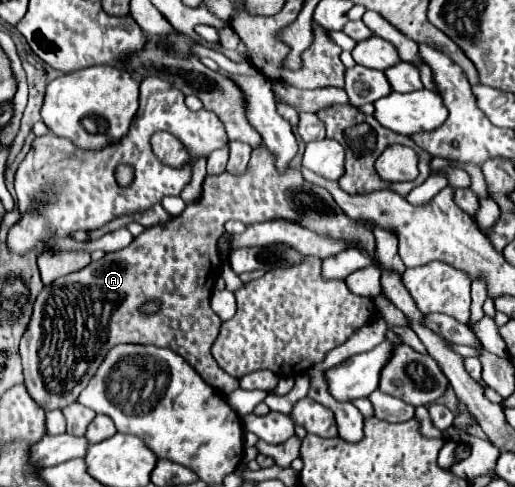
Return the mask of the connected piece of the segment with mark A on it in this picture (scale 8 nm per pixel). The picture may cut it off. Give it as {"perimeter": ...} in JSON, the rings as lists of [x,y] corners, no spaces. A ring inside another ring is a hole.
{"perimeter":[[[265,147],[255,149],[251,153],[247,173],[243,173],[241,177],[233,177],[231,173],[205,177],[203,197],[199,203],[187,205],[181,215],[171,217],[167,223],[145,229],[125,249],[107,253],[101,261],[91,261],[85,269],[77,273],[69,273],[53,281],[39,293],[33,307],[29,329],[25,331],[25,337],[21,339],[21,351],[19,351],[23,359],[25,387],[29,385],[27,389],[29,395],[45,411],[63,409],[65,405],[75,403],[77,393],[85,389],[85,385],[89,383],[89,377],[93,377],[93,373],[105,359],[105,353],[119,343],[143,343],[143,345],[167,347],[175,351],[177,355],[185,357],[185,361],[217,391],[223,391],[227,395],[233,389],[237,389],[239,387],[237,379],[229,377],[223,369],[219,369],[217,361],[211,355],[211,347],[215,339],[219,337],[219,329],[223,323],[209,307],[211,291],[221,273],[217,237],[225,233],[223,225],[229,219],[237,219],[237,221],[243,221],[245,225],[251,225],[251,223],[271,221],[273,217],[293,217],[293,221],[301,221],[305,227],[317,233],[333,235],[333,237],[349,237],[349,235],[361,237],[361,241],[369,245],[369,255],[373,257],[373,249],[375,249],[373,233],[361,233],[361,227],[353,219],[345,217],[341,209],[337,209],[335,201],[329,197],[325,189],[309,185],[303,179],[303,175],[291,167],[289,167],[289,173],[277,173],[277,169],[273,169],[273,159],[269,157],[269,151]],[[151,299],[161,299],[163,303],[161,311],[155,315],[141,315],[139,307]]]}

